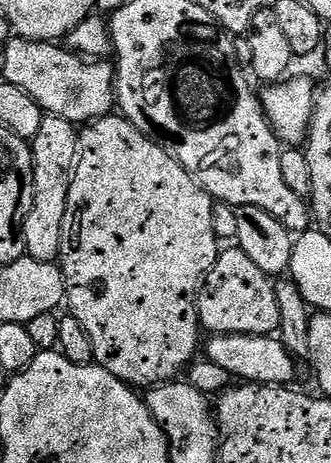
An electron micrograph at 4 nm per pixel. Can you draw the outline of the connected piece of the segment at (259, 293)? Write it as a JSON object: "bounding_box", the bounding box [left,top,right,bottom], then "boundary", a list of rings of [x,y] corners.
{"bounding_box":[195,248,280,336],"boundary":[[[240,248],[233,250],[222,249],[217,255],[217,263],[209,271],[201,283],[201,288],[197,292],[195,299],[197,304],[197,317],[201,320],[202,331],[210,335],[219,334],[246,334],[247,336],[263,336],[264,334],[273,336],[278,333],[280,324],[279,304],[276,303],[276,288],[274,279],[263,272],[263,268],[256,266],[251,261],[251,256],[243,252]]]}

